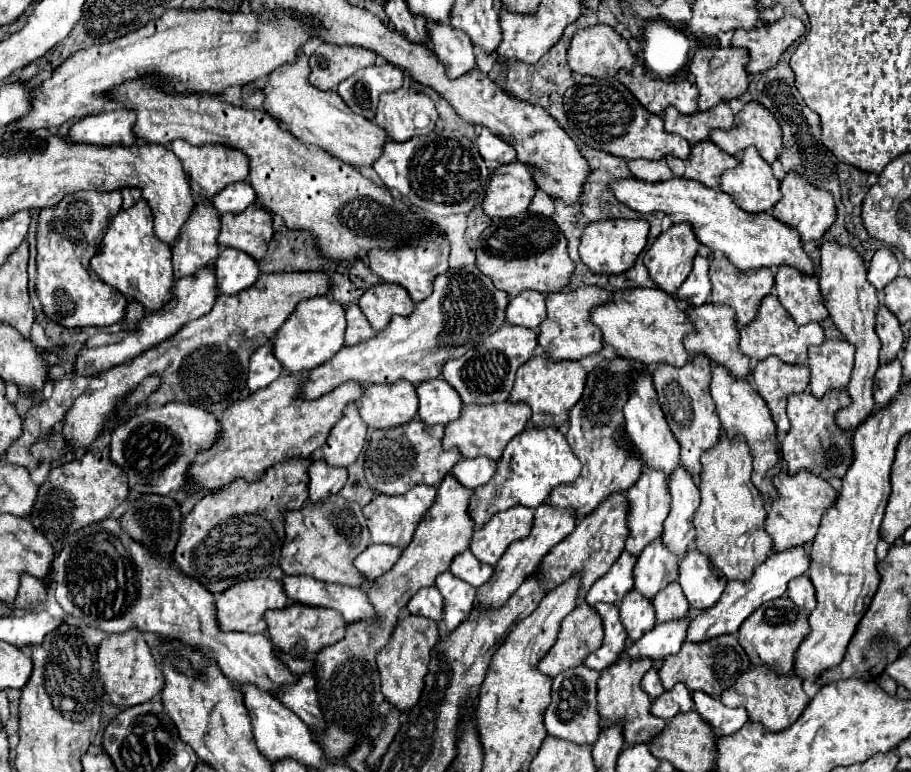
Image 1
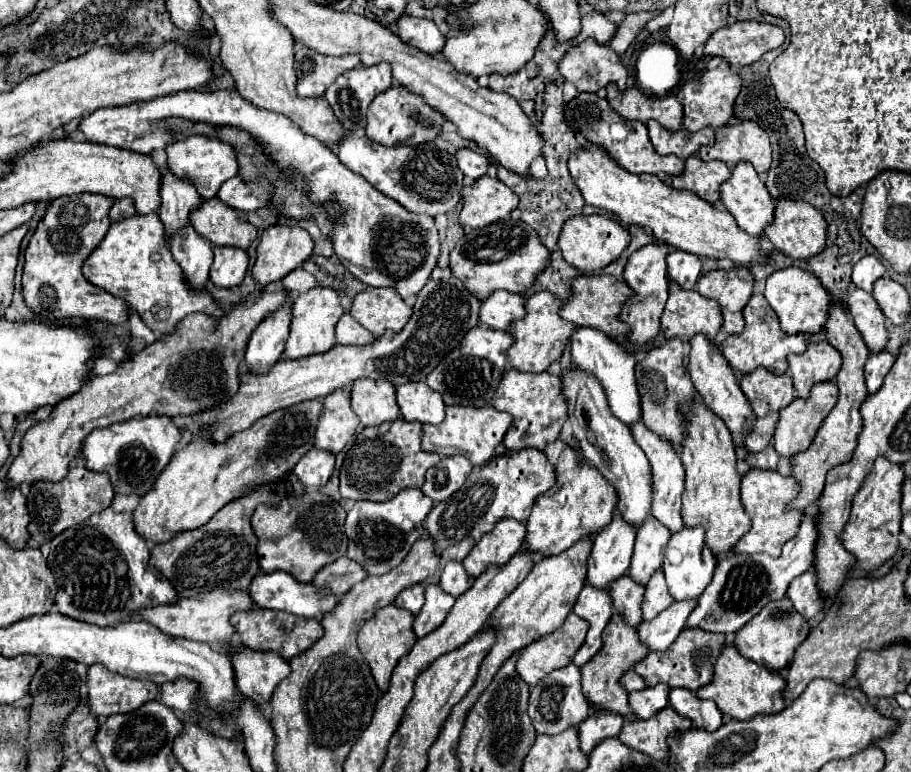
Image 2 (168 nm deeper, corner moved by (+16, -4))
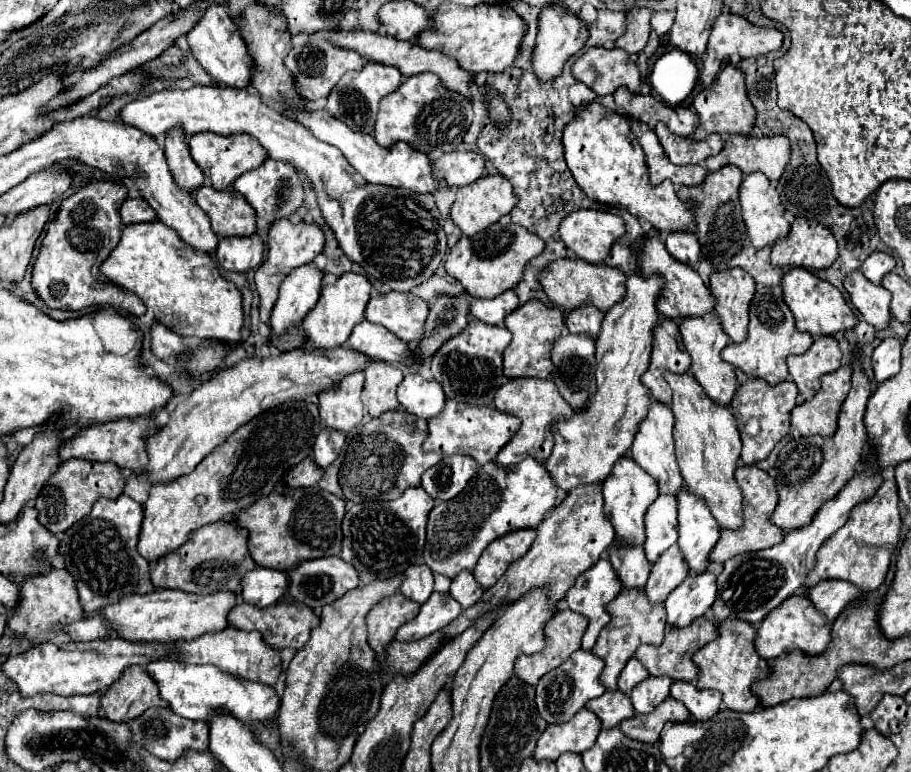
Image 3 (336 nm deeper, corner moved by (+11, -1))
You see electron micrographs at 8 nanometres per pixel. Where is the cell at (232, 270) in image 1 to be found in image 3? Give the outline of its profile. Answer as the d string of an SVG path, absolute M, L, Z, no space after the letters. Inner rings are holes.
M257 234L249 238L223 238L215 256L217 264L227 272L249 272L263 258L263 240Z

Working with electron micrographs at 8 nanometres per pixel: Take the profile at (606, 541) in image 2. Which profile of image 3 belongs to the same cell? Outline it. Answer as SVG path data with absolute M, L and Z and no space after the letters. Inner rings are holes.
M619 458L613 466L613 472L609 478L603 482L603 496L605 496L605 514L613 522L615 528L615 544L619 548L631 548L631 546L641 546L645 542L645 512L655 502L657 498L657 484L637 462L631 458Z

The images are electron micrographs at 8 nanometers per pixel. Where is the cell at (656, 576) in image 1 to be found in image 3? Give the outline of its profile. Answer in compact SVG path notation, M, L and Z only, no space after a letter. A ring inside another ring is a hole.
M659 496L645 514L647 540L643 544L649 564L677 542L677 500L669 496Z

